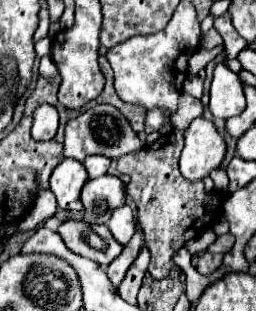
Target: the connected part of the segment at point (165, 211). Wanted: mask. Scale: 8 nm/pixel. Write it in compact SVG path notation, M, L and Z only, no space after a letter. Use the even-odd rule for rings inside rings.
M183 94L179 97L178 110L170 117L170 123L173 124L173 130L167 134L167 139L159 138L159 143L152 143L151 146L145 146L143 150L137 150L133 154L125 154L117 160L117 170L121 174L129 174L131 182L127 184L127 194L129 198L135 202L137 206L137 220L139 226L145 234L145 248L151 252L151 262L149 262L149 274L153 278L165 278L169 274L171 268L175 268L173 264L173 254L191 238L201 236L213 222L217 222L221 218L221 204L227 198L221 192L207 192L203 182L189 182L185 180L179 172L179 154L183 149L183 132L187 129L189 124L203 113L203 106L200 100Z

